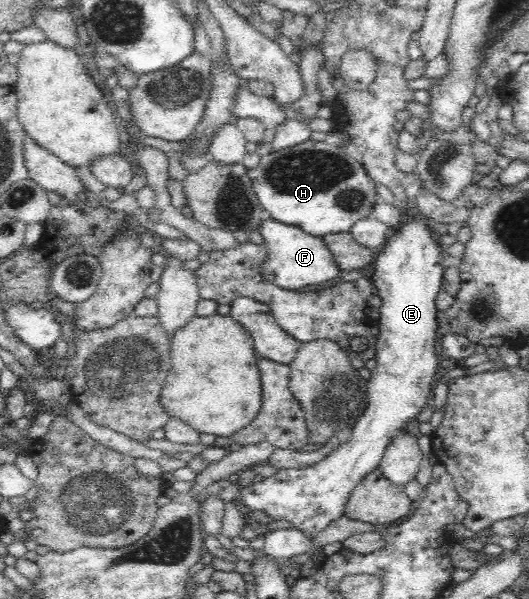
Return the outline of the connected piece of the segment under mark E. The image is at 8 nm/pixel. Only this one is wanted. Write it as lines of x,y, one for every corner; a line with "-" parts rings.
404,215
405,220
403,221
403,226
394,232
392,236
390,236
385,243
385,246
382,248
382,251
376,255
374,259
374,275
373,275
373,285
374,289
376,289
376,295
382,299
382,305
380,307
380,337
378,337
375,359
377,368
372,372
372,376
370,377
369,382
367,383
367,391
368,391
368,402
366,410
363,413
363,416
359,418
359,420
355,423
353,428
352,437
346,441
346,443
342,443
339,445
328,457
325,457
322,461
315,463
311,467
306,467
306,469
286,469
286,471
278,471
276,475
270,478
264,479
264,482
254,482
254,485
248,489
240,489
240,496
237,500
242,501
242,503
246,504
247,511
251,509
258,509
258,511
264,511
268,517
272,520
276,521
288,521
292,528
299,529
306,537
311,538
312,540
315,537
318,537
322,530
325,530
330,523
336,521
339,517
345,515
345,509
352,496
352,493
356,491
356,487
364,481
364,477
366,475
370,475
372,471
379,469
381,459
384,457
385,449
387,445
393,440
393,437
398,435
405,427
405,424
411,420
414,420
417,415
419,415
428,405
430,398
432,397
432,381
434,381
434,376
436,375
436,369
438,369
438,355
436,355
435,351
435,341
440,335
437,333
437,313
438,310
435,306
436,296
438,292
441,290
441,283
444,277
444,265
442,262
445,259
445,253
442,246
437,241
437,237
431,232
428,228
428,224
430,222
426,221
424,217
407,217

